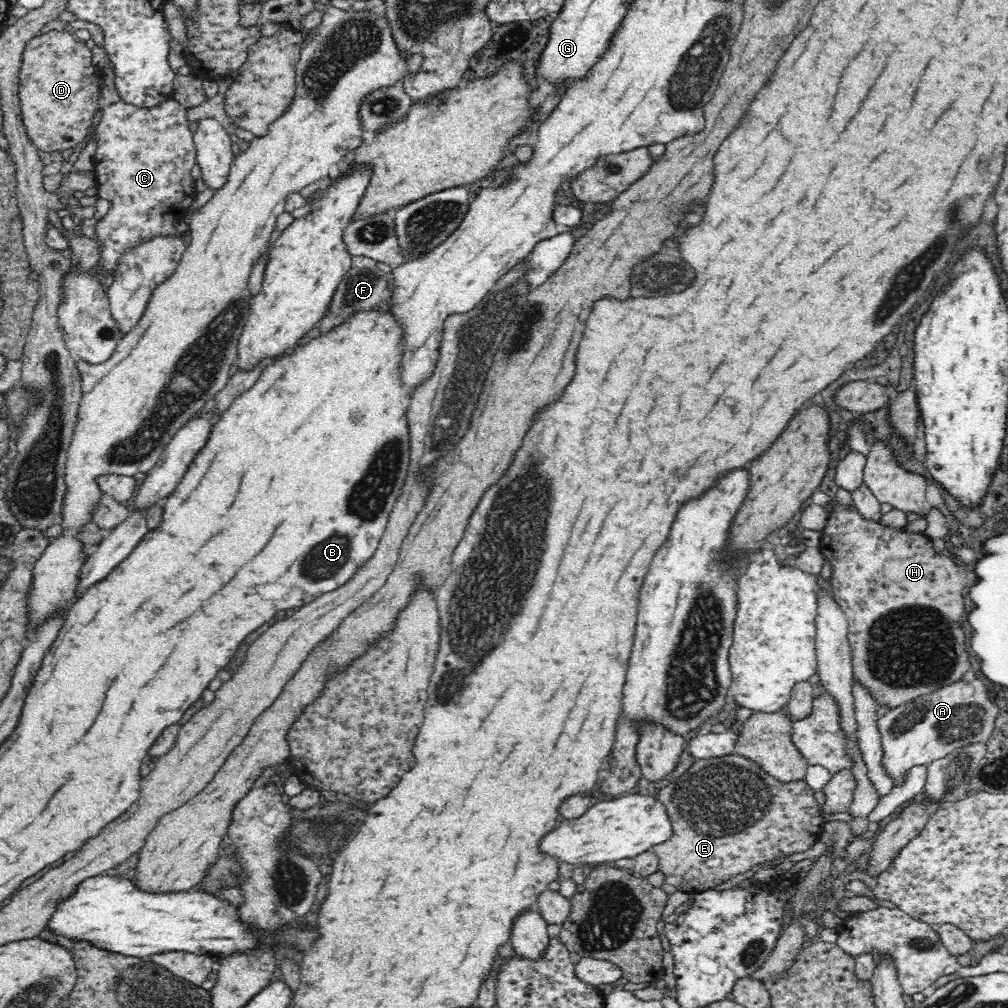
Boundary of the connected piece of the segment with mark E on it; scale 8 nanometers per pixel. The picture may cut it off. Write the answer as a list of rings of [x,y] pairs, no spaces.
[[[735,753],[722,757],[696,760],[690,769],[684,770],[684,774],[676,778],[674,782],[670,782],[670,784],[666,784],[663,788],[658,789],[658,794],[654,796],[654,799],[658,799],[666,808],[666,813],[670,816],[669,820],[672,826],[672,836],[670,836],[668,840],[665,840],[664,843],[657,844],[657,846],[651,848],[652,852],[658,857],[660,872],[663,872],[666,875],[666,882],[672,884],[672,886],[676,886],[678,891],[685,893],[700,893],[738,876],[738,874],[742,874],[742,872],[750,870],[757,864],[810,850],[810,848],[816,844],[816,841],[819,840],[821,830],[824,828],[824,823],[826,822],[822,816],[823,810],[820,810],[818,804],[814,800],[814,793],[814,790],[810,789],[804,780],[782,783],[780,780],[774,779],[774,777],[766,773],[766,771],[752,760],[746,759],[746,757],[739,756]]]

